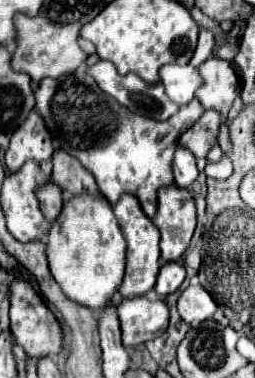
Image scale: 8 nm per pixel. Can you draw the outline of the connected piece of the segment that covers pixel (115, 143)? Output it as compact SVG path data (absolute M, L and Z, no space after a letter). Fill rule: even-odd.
M85 71L61 75L59 79L43 79L35 97L37 111L45 119L55 145L77 157L83 167L93 173L99 191L111 203L117 203L123 193L131 193L139 199L149 219L157 213L157 189L173 183L171 159L179 135L205 111L203 105L193 99L163 123L139 117L103 93Z

